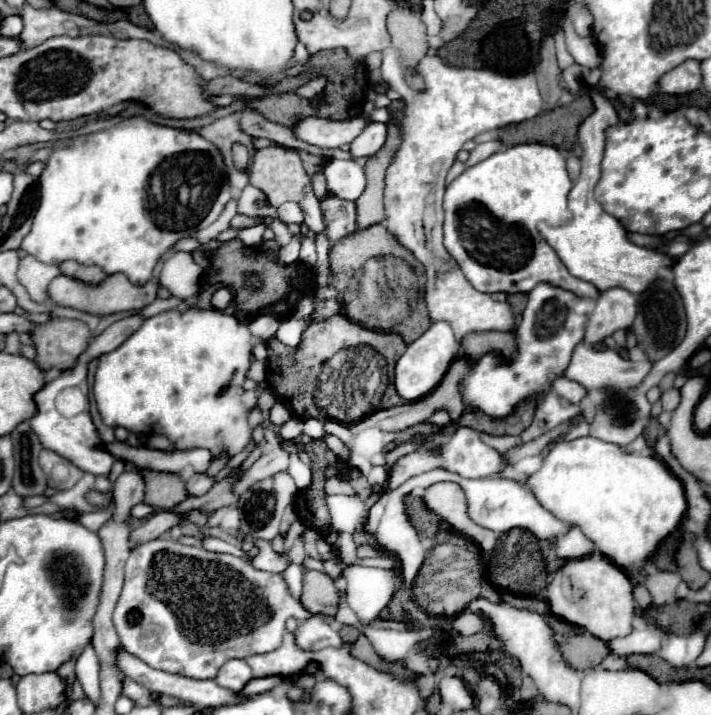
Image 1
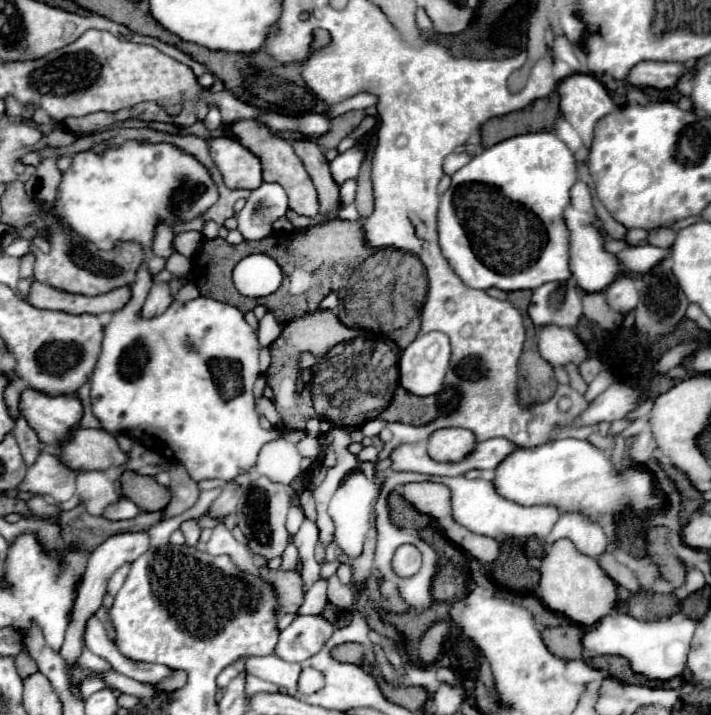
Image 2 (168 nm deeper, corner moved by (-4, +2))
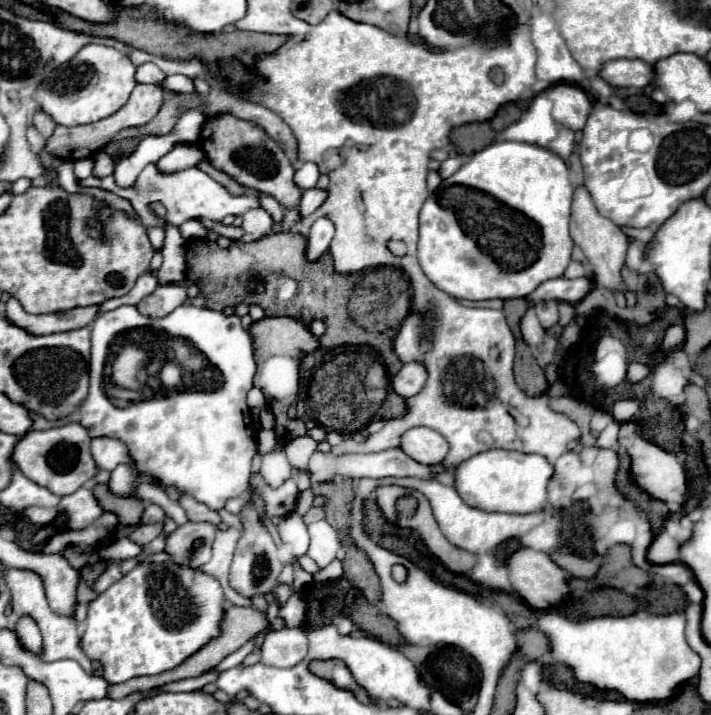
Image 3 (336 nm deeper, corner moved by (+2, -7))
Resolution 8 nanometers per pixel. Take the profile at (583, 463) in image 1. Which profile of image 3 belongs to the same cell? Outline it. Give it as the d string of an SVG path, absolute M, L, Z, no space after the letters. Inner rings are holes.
M486 450L454 468L454 488L460 498L486 512L510 512L526 514L542 510L546 504L546 484L552 476L552 464L538 454L510 452L510 450Z

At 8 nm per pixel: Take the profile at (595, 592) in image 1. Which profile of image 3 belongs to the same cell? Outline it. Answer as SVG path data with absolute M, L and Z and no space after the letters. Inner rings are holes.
M522 546L510 554L510 558L506 560L506 568L508 568L508 576L514 590L520 594L522 600L526 600L536 610L544 610L548 606L560 604L562 600L570 596L570 590L566 584L568 574L560 566L556 566L546 552L538 552L538 550Z

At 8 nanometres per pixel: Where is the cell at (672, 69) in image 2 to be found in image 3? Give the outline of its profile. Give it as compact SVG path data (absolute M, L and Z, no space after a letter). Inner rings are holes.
M610 60L602 64L600 78L604 78L610 86L626 86L642 90L646 84L652 82L652 68L642 60Z

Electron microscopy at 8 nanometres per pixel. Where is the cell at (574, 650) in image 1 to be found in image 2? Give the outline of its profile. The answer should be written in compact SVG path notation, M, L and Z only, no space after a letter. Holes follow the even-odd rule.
M566 623L566 625L558 625L552 629L544 629L542 637L548 645L548 649L560 657L560 659L582 659L582 637L584 631L578 629L578 625L574 623Z

